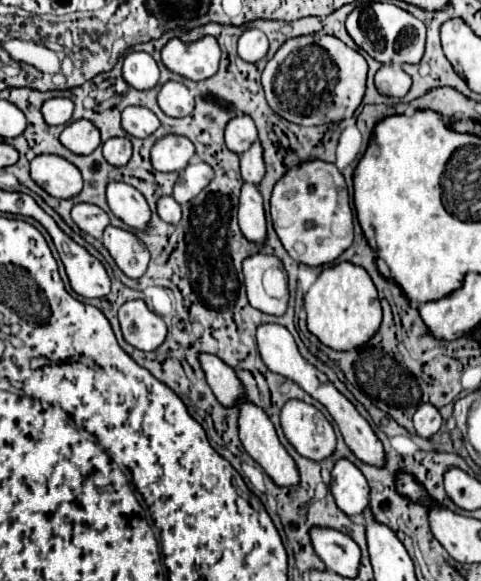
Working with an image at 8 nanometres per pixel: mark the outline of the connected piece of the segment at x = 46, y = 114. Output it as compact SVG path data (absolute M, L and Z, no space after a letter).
M67 97L47 99L41 107L41 113L47 125L65 125L73 113L73 101Z

